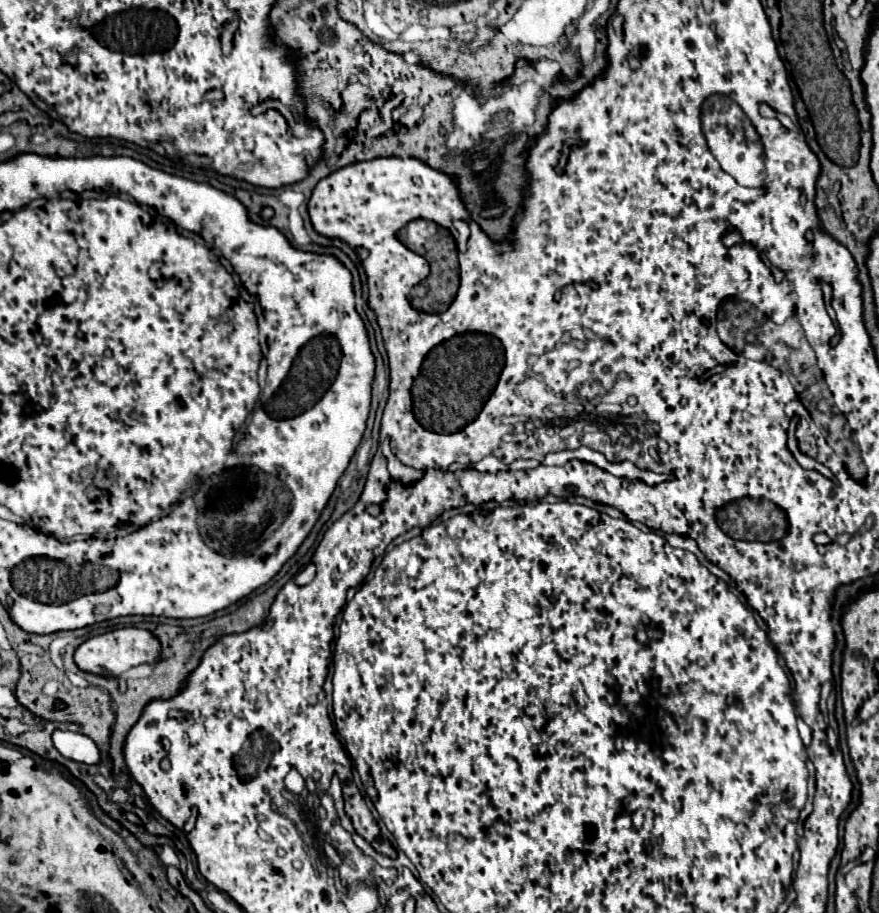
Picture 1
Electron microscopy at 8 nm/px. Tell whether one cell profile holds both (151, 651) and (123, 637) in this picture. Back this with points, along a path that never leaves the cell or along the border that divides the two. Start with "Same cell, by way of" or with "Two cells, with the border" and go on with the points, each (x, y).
Same cell, by way of (139, 637)

